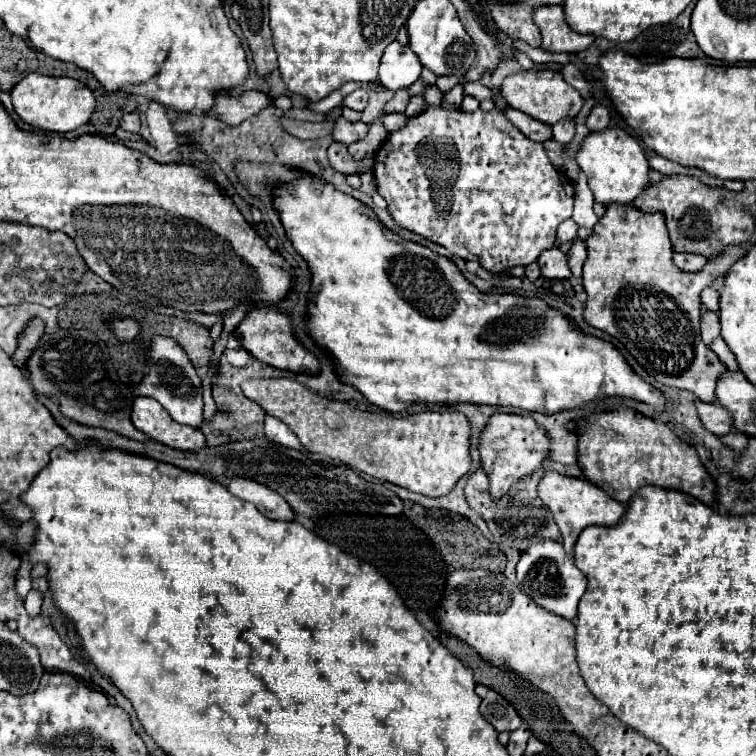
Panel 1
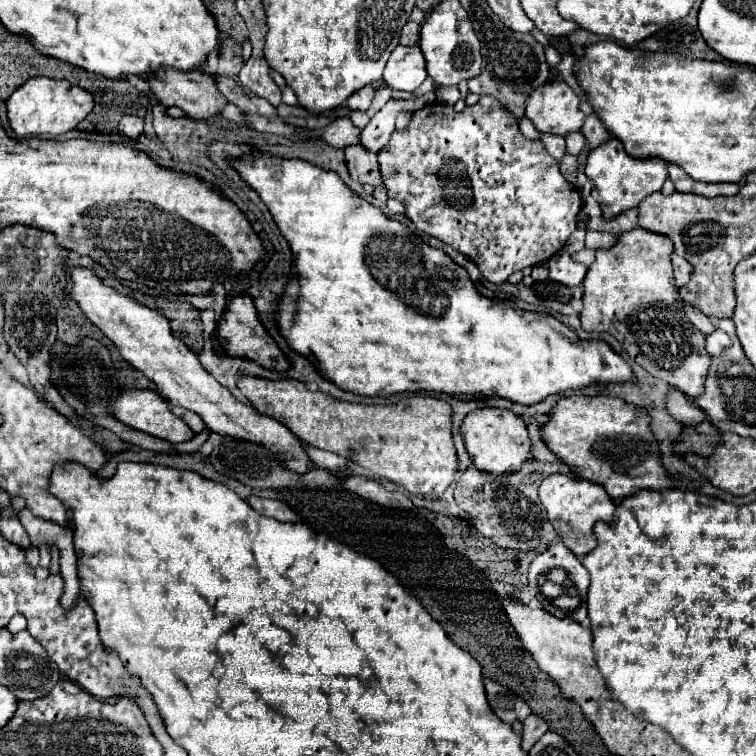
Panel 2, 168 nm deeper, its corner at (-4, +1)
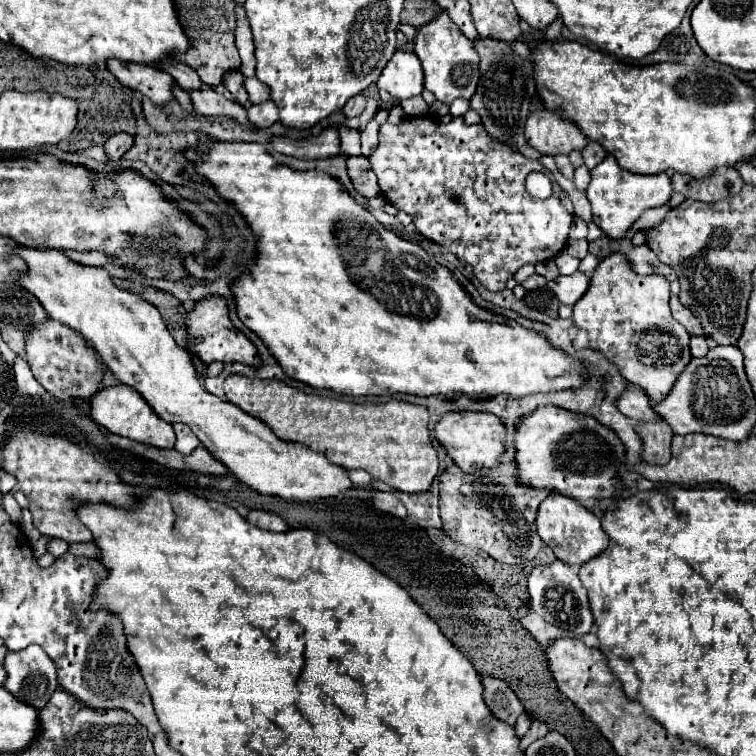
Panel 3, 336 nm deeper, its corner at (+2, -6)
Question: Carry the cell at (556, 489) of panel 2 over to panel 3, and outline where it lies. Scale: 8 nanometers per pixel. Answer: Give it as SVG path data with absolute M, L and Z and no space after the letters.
M555 492L541 502L535 526L539 538L555 552L555 556L573 568L579 568L593 556L601 554L609 542L607 534L601 528L601 520L593 512L585 510L579 502L573 502L573 498L565 498Z

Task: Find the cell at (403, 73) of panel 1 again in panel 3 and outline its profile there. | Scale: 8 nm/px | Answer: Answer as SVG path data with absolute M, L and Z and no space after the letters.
M397 50L383 68L377 82L379 88L387 90L393 98L413 98L423 92L423 70L419 58L411 50Z

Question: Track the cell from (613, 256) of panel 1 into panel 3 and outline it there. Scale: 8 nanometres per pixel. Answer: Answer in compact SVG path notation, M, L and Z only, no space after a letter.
M619 254L605 258L595 268L585 298L573 306L573 324L577 336L573 348L599 350L609 362L613 362L619 374L639 386L651 402L661 402L669 392L669 386L677 380L677 374L689 364L689 334L677 324L669 310L669 282L651 274L641 278L629 270L629 262Z

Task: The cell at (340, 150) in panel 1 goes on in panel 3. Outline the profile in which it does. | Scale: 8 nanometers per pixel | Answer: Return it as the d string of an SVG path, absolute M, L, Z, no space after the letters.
M365 156L347 158L347 168L349 168L349 176L351 176L353 186L361 196L373 198L373 196L381 194L379 184L377 184L377 176L373 174L371 164Z

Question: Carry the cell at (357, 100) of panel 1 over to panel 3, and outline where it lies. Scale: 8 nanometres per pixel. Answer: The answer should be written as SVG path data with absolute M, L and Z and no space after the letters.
M357 94L357 96L353 96L353 98L347 100L347 104L343 106L343 114L345 114L347 118L361 116L363 108L365 108L365 96L363 96L363 94Z

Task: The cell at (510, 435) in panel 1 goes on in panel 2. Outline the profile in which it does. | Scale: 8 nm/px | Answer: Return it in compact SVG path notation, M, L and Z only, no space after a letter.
M479 409L467 415L461 427L465 447L481 471L493 475L493 477L503 477L507 473L517 473L525 461L529 461L531 455L531 439L525 421L507 411L507 409Z

